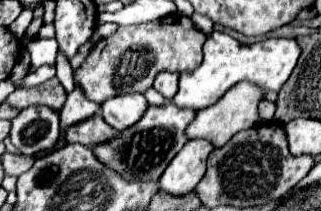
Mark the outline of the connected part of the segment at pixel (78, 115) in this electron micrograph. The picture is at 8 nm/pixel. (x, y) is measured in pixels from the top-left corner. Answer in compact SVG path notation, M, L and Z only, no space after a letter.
M77 88L73 90L69 96L67 96L67 102L65 106L59 110L59 118L61 118L61 136L59 136L59 142L55 144L53 150L57 148L63 148L67 142L65 142L65 132L69 126L75 126L79 122L85 122L89 120L91 116L99 114L101 112L101 106L83 98L83 92Z

